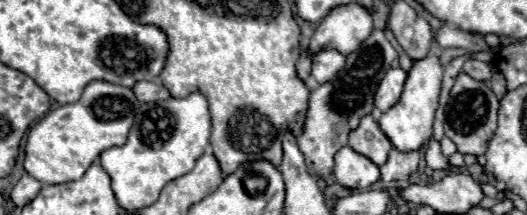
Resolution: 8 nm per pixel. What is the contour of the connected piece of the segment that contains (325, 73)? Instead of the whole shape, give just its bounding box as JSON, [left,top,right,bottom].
[312,49,346,83]

